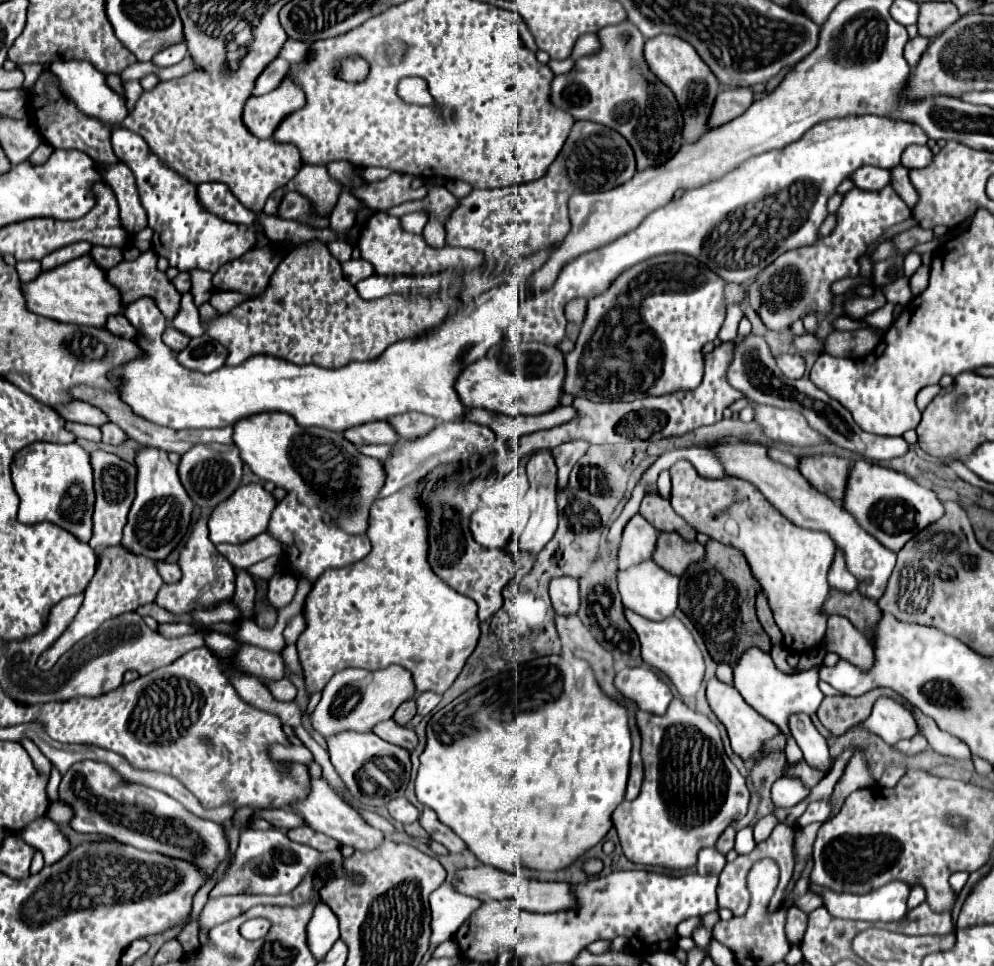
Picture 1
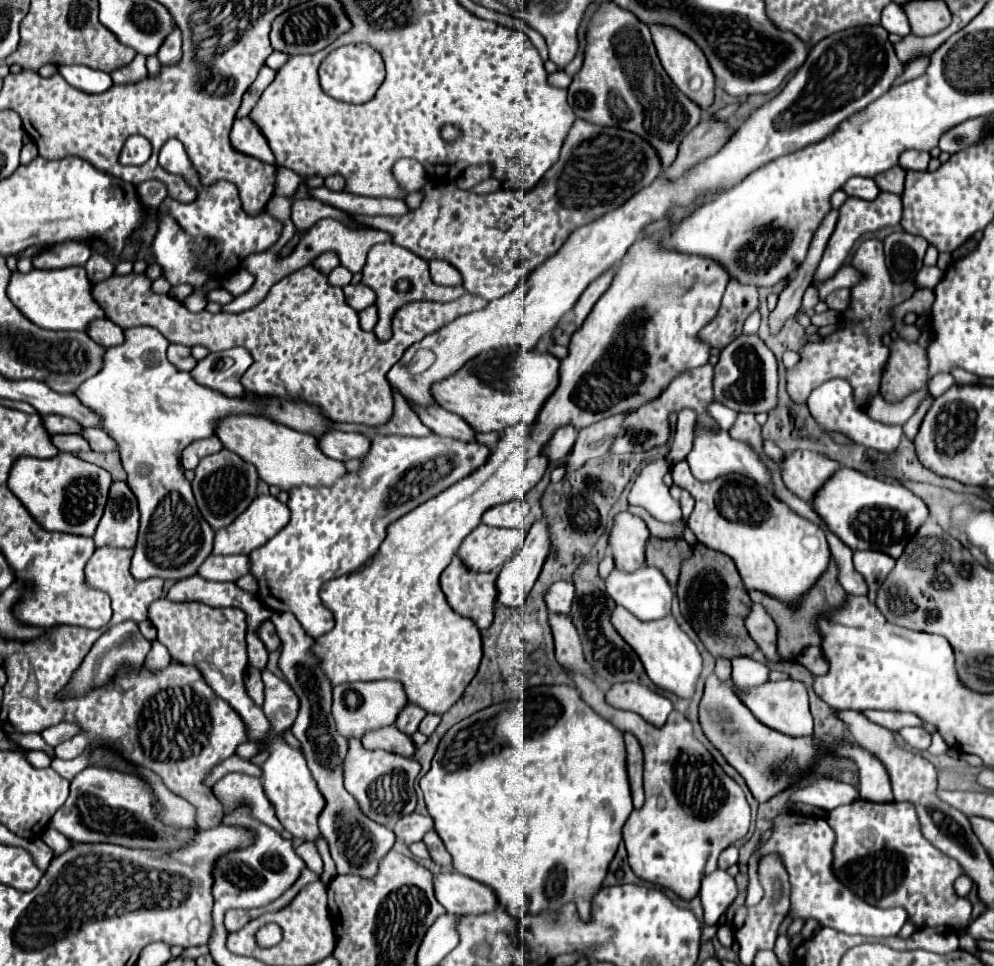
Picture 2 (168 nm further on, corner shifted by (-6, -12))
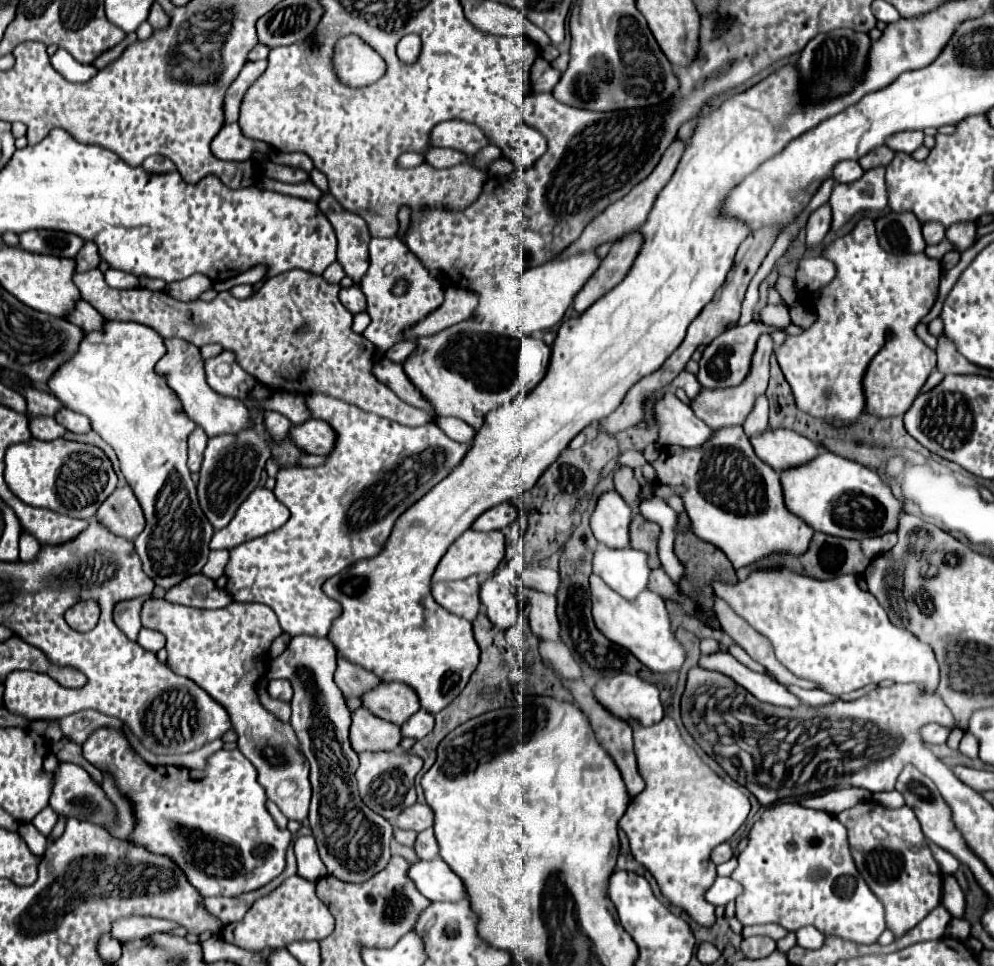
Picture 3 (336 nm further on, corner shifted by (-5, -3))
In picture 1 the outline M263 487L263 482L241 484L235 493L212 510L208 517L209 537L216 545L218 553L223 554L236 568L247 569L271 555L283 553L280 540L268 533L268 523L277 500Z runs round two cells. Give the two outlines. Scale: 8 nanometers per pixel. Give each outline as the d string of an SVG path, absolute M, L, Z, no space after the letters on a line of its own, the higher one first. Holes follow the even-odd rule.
M263 482L241 484L241 487L227 500L220 502L208 517L207 524L212 543L243 544L258 534L267 532L272 511L277 506L277 500L274 498L273 494L264 489Z
M268 531L258 534L243 544L222 543L216 545L216 549L229 560L234 569L247 569L271 555L283 553L280 540L274 538Z

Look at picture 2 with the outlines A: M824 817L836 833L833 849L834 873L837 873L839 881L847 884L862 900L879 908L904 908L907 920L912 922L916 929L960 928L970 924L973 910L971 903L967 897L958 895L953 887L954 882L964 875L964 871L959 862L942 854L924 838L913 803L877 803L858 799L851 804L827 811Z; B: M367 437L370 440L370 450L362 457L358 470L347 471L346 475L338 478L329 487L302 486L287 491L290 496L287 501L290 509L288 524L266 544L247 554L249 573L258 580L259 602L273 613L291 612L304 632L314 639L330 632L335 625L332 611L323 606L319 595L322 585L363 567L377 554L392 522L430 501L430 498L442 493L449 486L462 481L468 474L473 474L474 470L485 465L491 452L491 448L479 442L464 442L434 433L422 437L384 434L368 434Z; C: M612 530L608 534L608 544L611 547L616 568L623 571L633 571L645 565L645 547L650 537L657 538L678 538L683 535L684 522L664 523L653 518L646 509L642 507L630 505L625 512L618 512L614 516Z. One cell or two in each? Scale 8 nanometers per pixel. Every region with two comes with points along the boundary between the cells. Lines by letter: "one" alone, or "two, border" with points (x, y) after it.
A: one
B: one
C: two, border (626, 511), (637, 515), (645, 523), (651, 536)

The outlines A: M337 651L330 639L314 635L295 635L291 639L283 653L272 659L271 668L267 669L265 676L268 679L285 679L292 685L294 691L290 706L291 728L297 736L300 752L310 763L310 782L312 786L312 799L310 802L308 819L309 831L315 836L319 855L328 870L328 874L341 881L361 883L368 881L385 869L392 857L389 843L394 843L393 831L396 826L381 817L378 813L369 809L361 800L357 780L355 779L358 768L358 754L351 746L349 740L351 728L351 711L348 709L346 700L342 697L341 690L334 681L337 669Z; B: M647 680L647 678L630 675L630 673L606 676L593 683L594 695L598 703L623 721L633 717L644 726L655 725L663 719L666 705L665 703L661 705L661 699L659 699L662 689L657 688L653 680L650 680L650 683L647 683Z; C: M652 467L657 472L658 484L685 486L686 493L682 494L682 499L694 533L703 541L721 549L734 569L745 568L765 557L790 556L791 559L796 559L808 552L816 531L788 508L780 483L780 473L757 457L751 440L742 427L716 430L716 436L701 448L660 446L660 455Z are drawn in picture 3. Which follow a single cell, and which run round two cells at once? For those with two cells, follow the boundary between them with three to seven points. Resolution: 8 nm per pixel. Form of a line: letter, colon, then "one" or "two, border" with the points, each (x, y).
A: one
B: one
C: one

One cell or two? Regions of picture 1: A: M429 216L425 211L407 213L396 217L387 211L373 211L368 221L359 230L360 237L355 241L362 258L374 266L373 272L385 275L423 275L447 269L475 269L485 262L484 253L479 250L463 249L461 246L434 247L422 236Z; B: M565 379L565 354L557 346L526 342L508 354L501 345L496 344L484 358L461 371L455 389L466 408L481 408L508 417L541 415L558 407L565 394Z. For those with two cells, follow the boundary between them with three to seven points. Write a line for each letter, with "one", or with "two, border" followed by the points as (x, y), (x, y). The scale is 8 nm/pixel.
A: two, border (400, 217), (400, 224), (406, 230), (421, 233)
B: one

